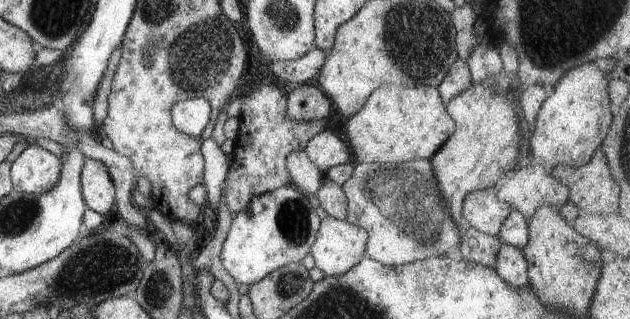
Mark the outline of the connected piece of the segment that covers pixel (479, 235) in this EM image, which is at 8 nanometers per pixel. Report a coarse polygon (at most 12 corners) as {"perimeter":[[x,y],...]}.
{"perimeter":[[469,227],[458,254],[493,269],[501,243],[497,236]]}

